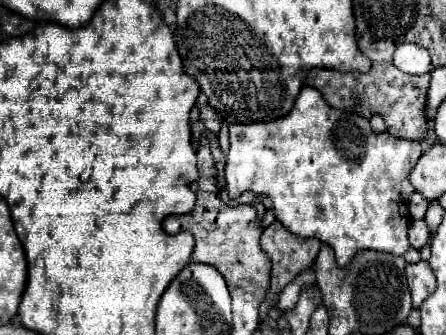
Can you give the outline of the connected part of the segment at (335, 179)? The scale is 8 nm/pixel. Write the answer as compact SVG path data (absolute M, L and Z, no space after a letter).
M304 85L292 111L268 123L230 125L230 151L226 159L226 187L232 199L246 191L266 195L276 207L276 219L294 235L316 237L330 245L340 267L366 249L404 257L408 263L420 261L420 253L408 243L408 197L414 187L408 173L422 155L422 143L416 139L398 139L390 133L374 133L370 121L332 109L316 89Z

